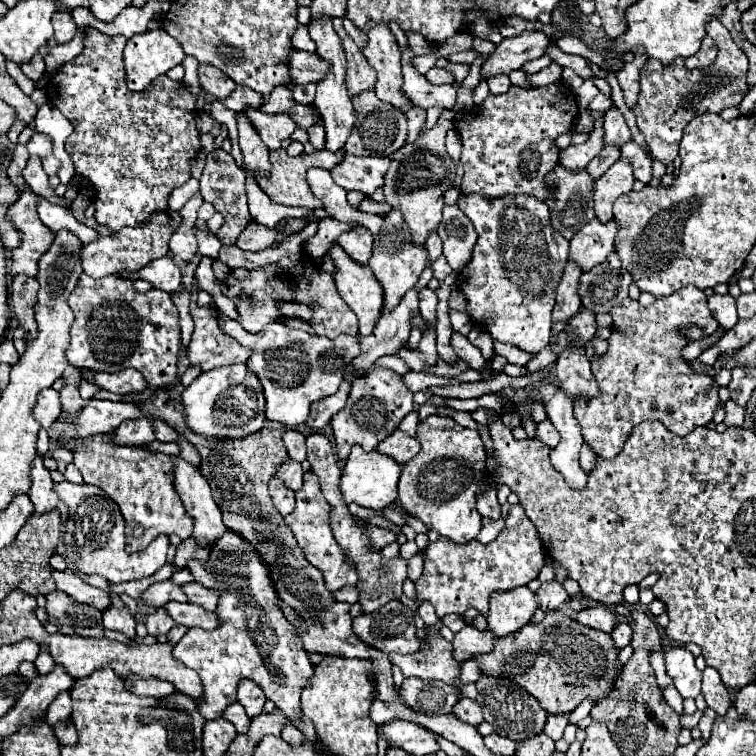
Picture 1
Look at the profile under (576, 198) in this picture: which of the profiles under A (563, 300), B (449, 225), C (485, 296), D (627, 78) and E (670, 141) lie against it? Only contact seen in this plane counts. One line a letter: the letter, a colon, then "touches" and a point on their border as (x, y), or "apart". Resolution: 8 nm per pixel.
A: apart
B: apart
C: touches (552, 225)
D: apart
E: apart

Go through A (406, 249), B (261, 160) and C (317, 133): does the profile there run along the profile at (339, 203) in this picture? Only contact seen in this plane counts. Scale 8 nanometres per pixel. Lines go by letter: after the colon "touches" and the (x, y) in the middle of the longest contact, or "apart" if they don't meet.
A: touches (380, 225)
B: apart
C: apart

